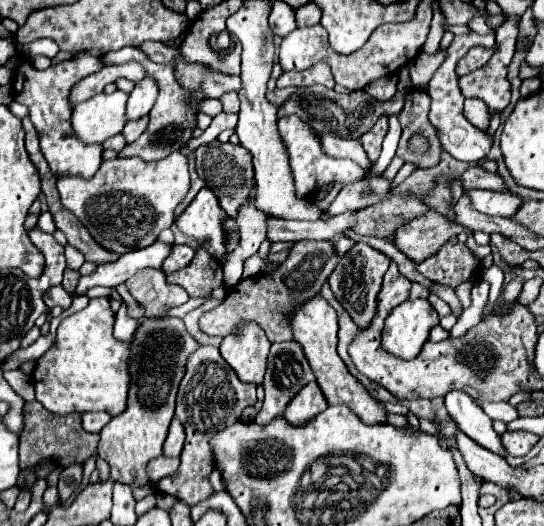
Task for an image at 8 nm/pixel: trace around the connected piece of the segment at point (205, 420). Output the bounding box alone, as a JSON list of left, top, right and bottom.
[155,346,255,506]

